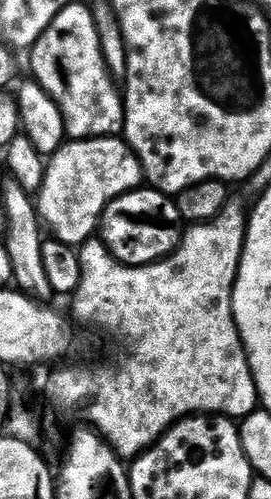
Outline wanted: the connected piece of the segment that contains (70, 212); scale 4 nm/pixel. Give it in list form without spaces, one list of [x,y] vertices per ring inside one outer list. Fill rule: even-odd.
[[[123,140],[119,146],[108,146],[108,152],[110,152],[110,156],[108,156],[106,166],[104,166],[108,170],[96,170],[90,174],[90,170],[80,166],[80,172],[72,176],[72,182],[68,186],[66,186],[64,146],[61,146],[55,154],[49,155],[46,162],[46,181],[40,194],[42,199],[37,199],[36,209],[41,221],[46,226],[50,225],[58,233],[55,234],[57,241],[66,242],[77,248],[83,242],[95,237],[108,203],[116,200],[122,194],[139,189],[143,185],[142,164],[127,142]]]

